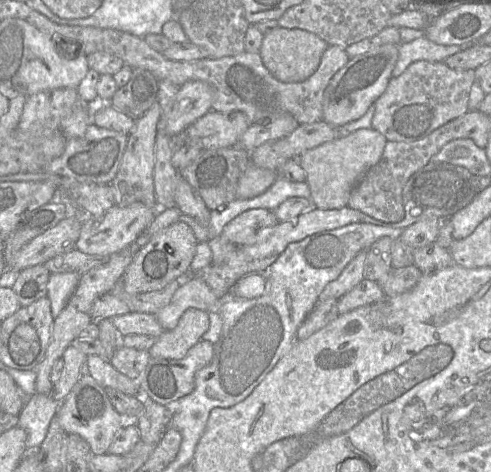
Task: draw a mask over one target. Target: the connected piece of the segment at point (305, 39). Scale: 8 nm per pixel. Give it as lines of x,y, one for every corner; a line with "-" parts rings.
277,27
264,35
259,50
262,62
281,82
303,82
318,69
321,57
329,44
316,34
302,29

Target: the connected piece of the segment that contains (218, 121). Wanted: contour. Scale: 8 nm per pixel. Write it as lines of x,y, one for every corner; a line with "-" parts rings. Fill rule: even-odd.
210,110
185,128
173,140
177,141
177,144
198,145
203,150
239,146
239,140
249,126
247,116
241,111
221,113

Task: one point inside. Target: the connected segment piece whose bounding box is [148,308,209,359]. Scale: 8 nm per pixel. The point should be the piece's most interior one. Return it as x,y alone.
174,344

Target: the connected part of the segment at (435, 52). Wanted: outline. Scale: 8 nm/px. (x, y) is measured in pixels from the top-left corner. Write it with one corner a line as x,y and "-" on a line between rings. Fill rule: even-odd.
426,36
416,38
408,43
401,43
399,45
398,60
392,71
392,76
400,76
411,63
419,60
444,62
449,56
463,51
472,45
474,43
450,46
439,45
430,41

